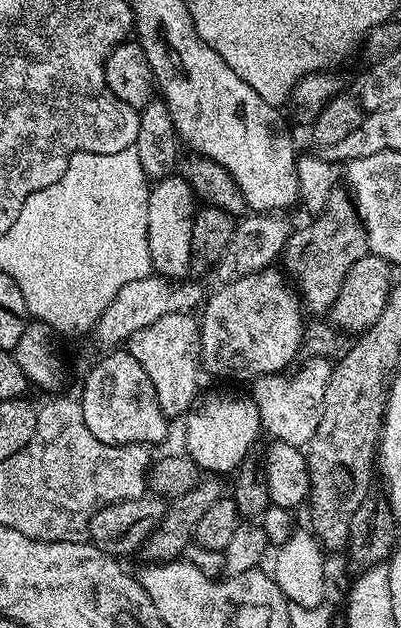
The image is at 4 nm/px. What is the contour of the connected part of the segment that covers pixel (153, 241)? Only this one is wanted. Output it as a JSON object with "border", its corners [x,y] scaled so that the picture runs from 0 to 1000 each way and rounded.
{"border":[[[434,279],[379,290],[367,317],[367,393],[377,400],[382,435],[424,444],[451,444],[481,422],[476,355],[496,322],[459,280]]]}

